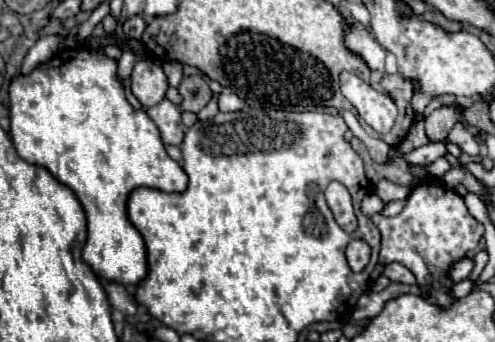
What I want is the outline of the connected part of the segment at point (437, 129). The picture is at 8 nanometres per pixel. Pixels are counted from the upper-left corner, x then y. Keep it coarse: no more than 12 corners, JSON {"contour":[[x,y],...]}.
{"contour":[[440,106],[426,116],[432,142],[446,140],[462,120],[454,106]]}

